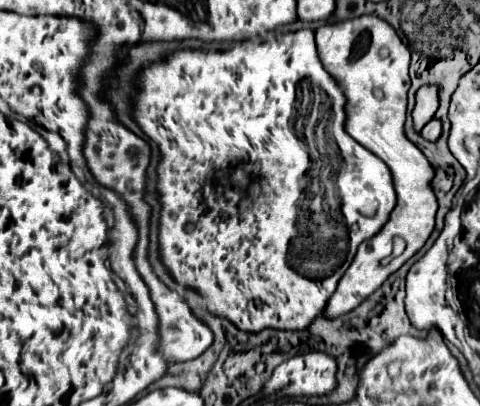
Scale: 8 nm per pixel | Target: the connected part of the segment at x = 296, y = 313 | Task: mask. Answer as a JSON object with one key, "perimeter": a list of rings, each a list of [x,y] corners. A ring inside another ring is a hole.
{"perimeter":[[[302,28],[296,32],[288,32],[282,38],[276,38],[270,42],[262,42],[262,44],[254,44],[254,46],[234,46],[234,48],[224,50],[224,52],[204,50],[204,48],[196,48],[196,50],[186,48],[186,50],[170,52],[164,58],[154,60],[154,62],[146,64],[144,68],[140,68],[134,80],[136,80],[138,94],[134,96],[134,102],[132,102],[134,104],[132,118],[140,126],[142,134],[160,148],[160,162],[156,166],[156,172],[158,172],[158,186],[156,188],[158,188],[158,200],[160,200],[160,220],[158,220],[160,222],[160,234],[158,234],[160,250],[158,252],[160,252],[160,260],[166,266],[166,270],[170,272],[170,276],[178,284],[188,286],[192,290],[198,290],[206,308],[214,316],[230,320],[242,332],[252,334],[252,332],[262,332],[266,328],[292,330],[292,332],[308,330],[310,324],[314,322],[314,318],[324,314],[326,302],[334,294],[338,280],[342,278],[342,274],[350,266],[358,246],[364,240],[368,240],[380,232],[380,228],[384,226],[384,222],[390,216],[390,210],[396,206],[396,194],[394,194],[392,176],[390,176],[388,166],[384,166],[384,162],[380,158],[376,158],[364,146],[360,146],[344,130],[346,94],[344,94],[344,88],[324,70],[324,66],[318,58],[318,50],[316,50],[314,30]],[[236,159],[242,160],[242,169],[255,175],[254,181],[252,183],[250,181],[248,187],[230,186],[226,188],[226,191],[224,189],[221,200],[220,197],[211,196],[202,198],[202,186],[204,186],[204,180],[210,176],[210,172],[216,168],[232,169]]]}

